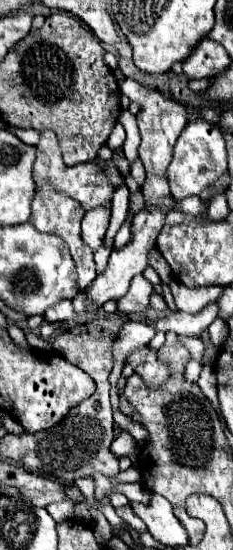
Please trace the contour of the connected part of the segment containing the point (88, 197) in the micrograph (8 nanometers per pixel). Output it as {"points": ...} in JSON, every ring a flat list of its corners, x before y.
{"points":[[50,130,40,132,40,144,36,146,36,150,38,150,38,156,36,156,36,162,34,162,34,182,36,182,38,188,48,184,50,188,58,190,60,194,68,194,70,198,74,198,84,210,94,210,94,208,110,204,114,186,106,178,106,160,96,158,92,162,76,164,76,166,68,168,62,162,62,154,60,154,60,148,58,148,58,138]]}

